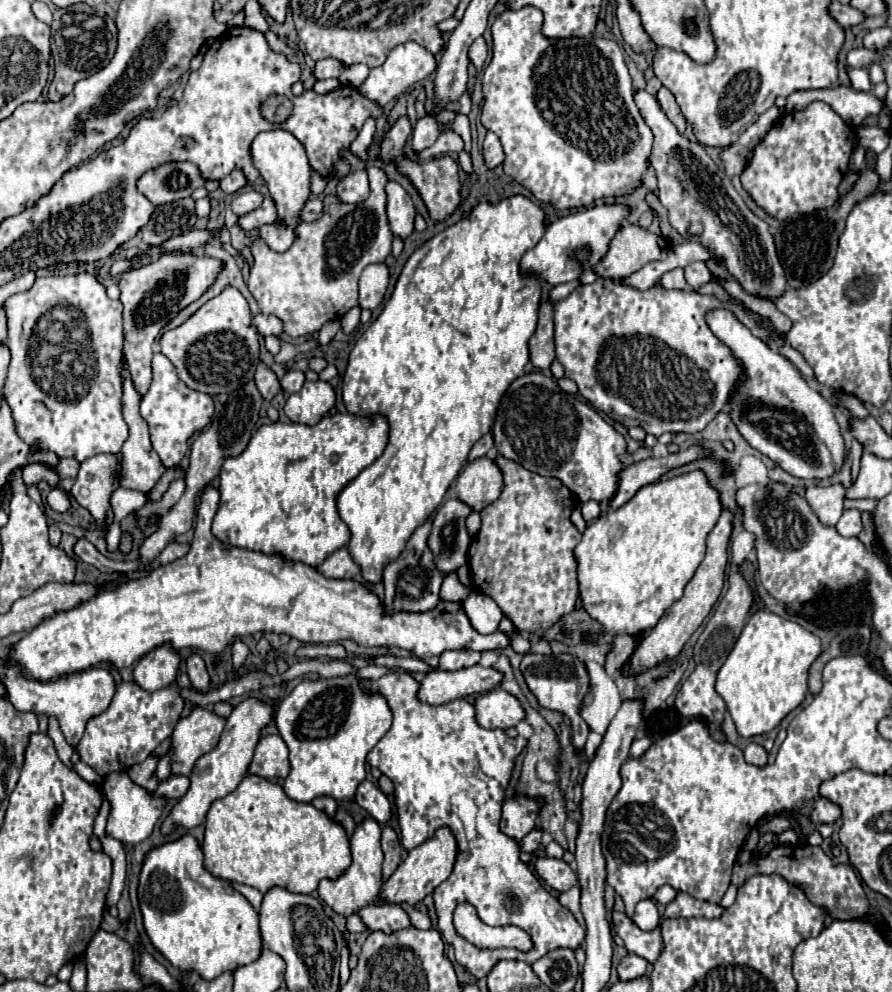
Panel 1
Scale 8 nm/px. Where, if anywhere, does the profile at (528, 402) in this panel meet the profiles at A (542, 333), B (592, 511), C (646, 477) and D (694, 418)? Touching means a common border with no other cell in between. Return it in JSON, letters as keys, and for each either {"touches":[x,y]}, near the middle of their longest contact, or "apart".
{"A":{"touches":[540,370]},"B":{"touches":[594,500]},"C":{"touches":[616,486]},"D":{"touches":[589,404]}}

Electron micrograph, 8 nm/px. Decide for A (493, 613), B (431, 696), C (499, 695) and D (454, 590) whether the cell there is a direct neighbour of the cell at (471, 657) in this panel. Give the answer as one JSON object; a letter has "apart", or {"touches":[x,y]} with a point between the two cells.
{"A":"apart","B":{"touches":[457,669]},"C":"apart","D":"apart"}

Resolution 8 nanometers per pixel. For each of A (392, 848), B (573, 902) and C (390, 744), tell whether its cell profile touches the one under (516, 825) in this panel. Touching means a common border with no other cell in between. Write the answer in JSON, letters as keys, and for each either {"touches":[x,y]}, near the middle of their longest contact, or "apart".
{"A":"apart","B":"apart","C":{"touches":[499,825]}}

